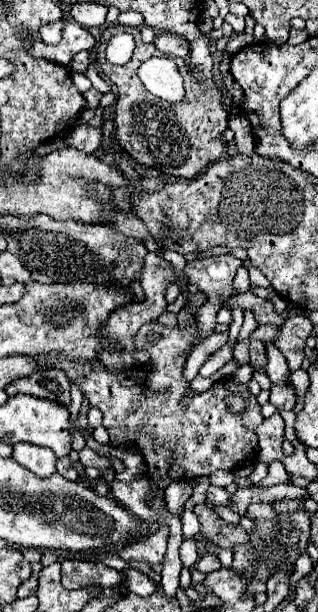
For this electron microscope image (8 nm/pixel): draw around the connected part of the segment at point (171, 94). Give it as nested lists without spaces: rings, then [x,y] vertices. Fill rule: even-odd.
[[[156,56],[156,58],[144,60],[137,74],[144,82],[146,90],[158,96],[160,100],[176,104],[184,98],[184,82],[182,82],[182,76],[178,72],[174,58]]]

